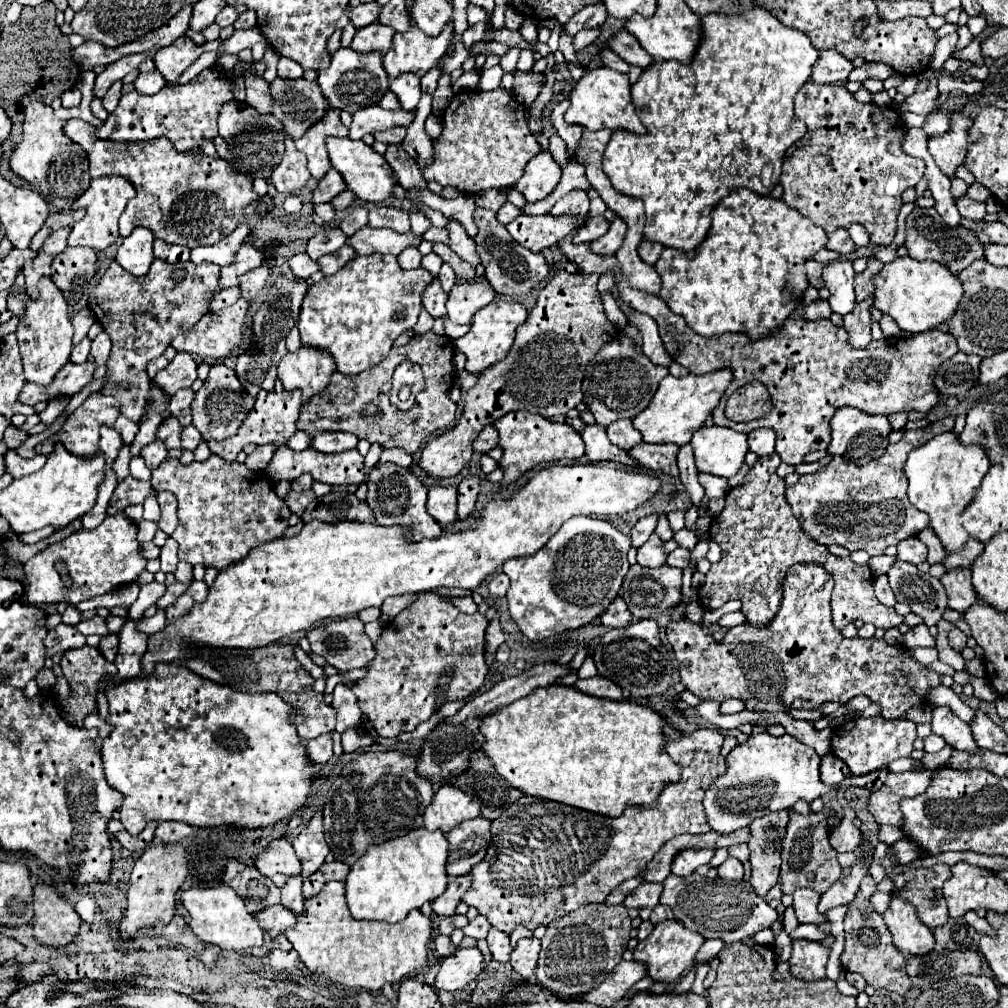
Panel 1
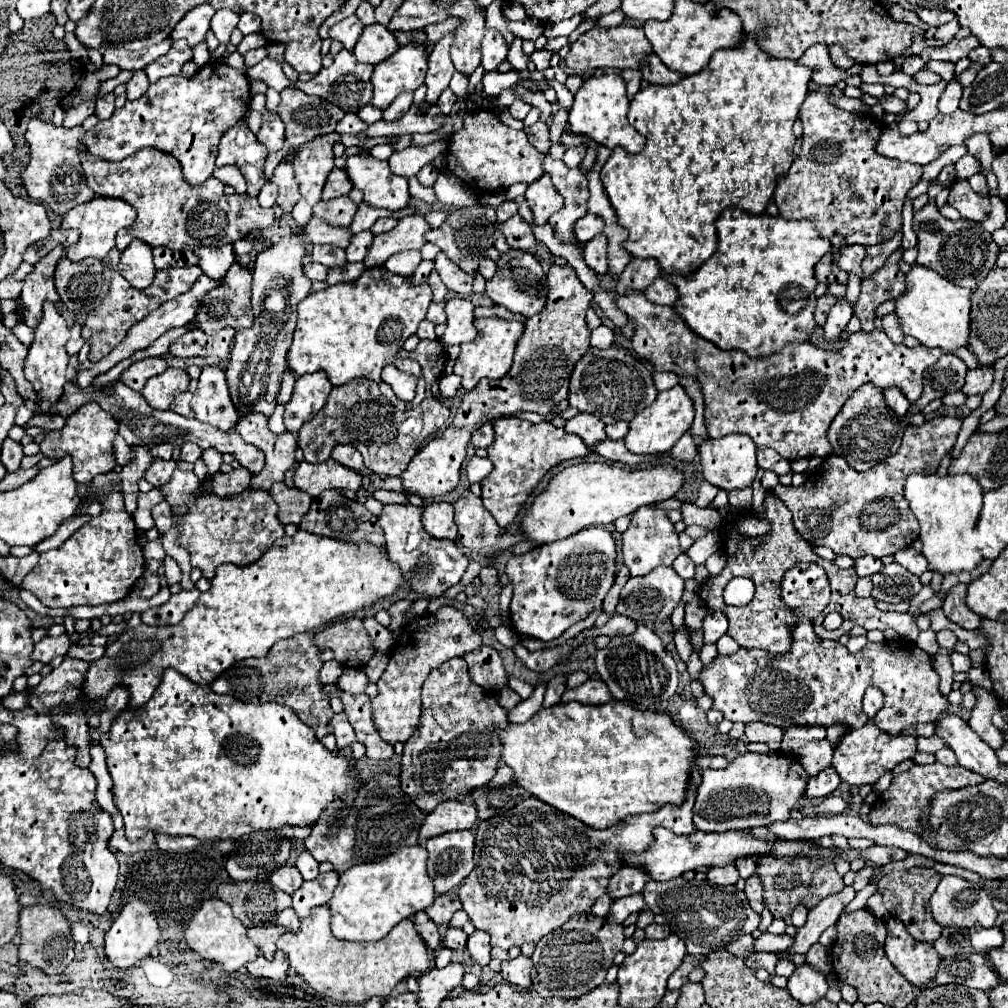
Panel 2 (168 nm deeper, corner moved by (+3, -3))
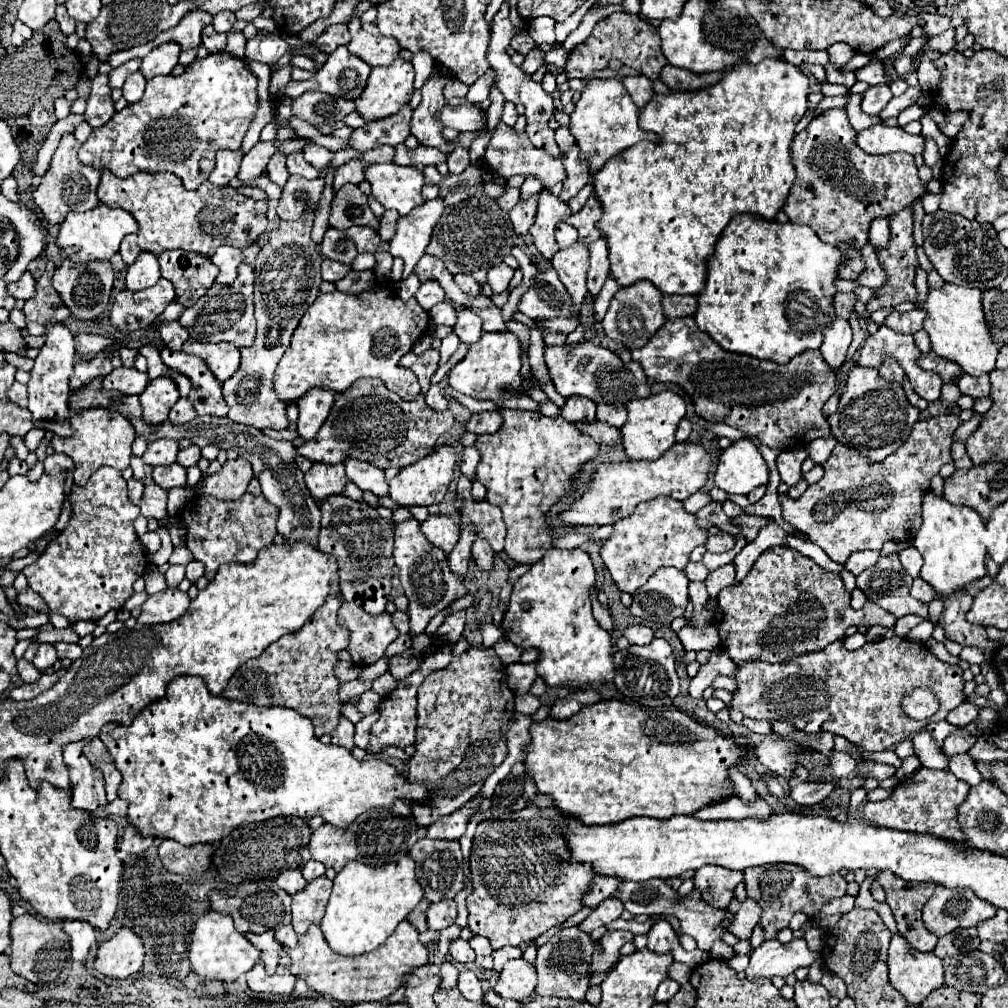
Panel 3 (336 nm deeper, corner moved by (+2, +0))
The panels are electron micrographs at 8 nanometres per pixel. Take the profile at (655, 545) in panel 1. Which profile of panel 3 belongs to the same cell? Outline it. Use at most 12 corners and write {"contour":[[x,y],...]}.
{"contour":[[656,497],[614,523],[600,557],[622,593],[684,569],[708,531]]}

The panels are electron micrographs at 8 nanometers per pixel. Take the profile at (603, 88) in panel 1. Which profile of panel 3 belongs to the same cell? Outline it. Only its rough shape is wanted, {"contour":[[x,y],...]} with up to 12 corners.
{"contour":[[590,79],[570,129],[596,173],[646,139],[616,79]]}

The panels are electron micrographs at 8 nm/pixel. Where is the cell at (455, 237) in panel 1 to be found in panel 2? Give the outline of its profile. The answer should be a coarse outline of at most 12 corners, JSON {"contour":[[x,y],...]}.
{"contour":[[479,258],[477,272],[489,280],[495,274],[491,258]]}

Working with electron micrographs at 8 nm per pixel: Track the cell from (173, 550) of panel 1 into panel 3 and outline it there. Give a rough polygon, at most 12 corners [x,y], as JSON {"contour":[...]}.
{"contour":[[170,565],[166,585],[176,587],[184,579],[184,565]]}

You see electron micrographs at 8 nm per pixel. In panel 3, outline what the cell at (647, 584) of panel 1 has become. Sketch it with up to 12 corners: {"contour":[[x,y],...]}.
{"contour":[[658,569],[630,613],[672,623],[688,605],[688,577]]}

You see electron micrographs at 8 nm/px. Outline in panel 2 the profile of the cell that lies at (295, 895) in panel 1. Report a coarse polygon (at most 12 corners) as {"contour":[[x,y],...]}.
{"contour":[[285,908],[277,916],[277,924],[287,930],[299,928],[299,918],[293,908]]}

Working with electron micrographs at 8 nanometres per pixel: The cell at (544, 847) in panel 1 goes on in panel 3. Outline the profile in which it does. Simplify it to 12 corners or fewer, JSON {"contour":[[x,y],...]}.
{"contour":[[482,821],[470,931],[520,945],[582,909],[594,879],[550,823]]}

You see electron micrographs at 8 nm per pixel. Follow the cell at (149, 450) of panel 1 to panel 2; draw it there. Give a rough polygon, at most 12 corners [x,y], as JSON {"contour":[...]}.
{"contour":[[153,460],[145,480],[153,486],[165,484],[177,464],[173,460]]}

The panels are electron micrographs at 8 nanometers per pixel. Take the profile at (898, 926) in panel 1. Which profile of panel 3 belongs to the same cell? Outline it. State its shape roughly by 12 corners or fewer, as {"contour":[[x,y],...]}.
{"contour":[[894,935],[888,979],[910,1005],[944,985],[934,953]]}

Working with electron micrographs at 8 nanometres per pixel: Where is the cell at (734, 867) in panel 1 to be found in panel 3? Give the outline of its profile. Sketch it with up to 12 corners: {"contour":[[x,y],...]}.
{"contour":[[704,865],[694,889],[714,909],[728,909],[744,873]]}

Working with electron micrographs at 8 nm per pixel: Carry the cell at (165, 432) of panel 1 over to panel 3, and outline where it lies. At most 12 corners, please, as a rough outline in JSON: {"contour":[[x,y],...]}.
{"contour":[[158,439],[142,455],[150,467],[170,465],[180,451],[178,441]]}

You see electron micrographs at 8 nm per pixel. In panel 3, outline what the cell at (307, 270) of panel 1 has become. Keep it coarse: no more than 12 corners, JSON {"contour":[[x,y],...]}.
{"contour":[[322,261],[322,279],[336,283],[346,277],[350,265]]}

